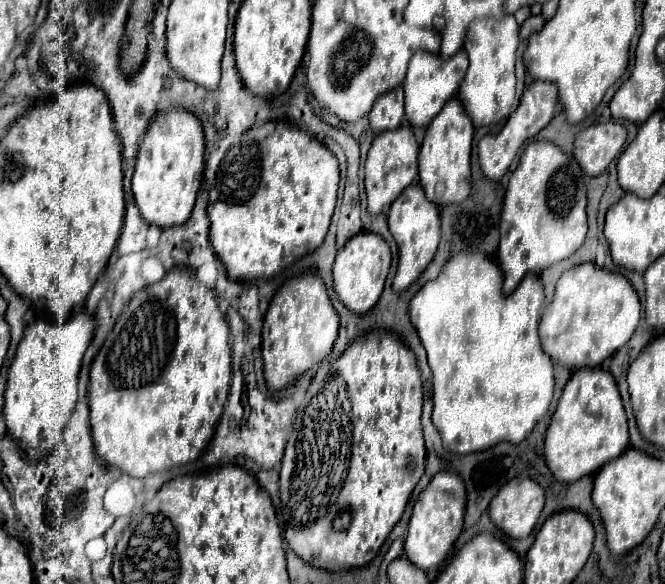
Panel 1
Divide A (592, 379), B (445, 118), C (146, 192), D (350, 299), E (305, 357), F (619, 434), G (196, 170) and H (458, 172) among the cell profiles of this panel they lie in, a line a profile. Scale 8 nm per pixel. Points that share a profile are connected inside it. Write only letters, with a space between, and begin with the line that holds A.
A F
B H
C G
D
E

